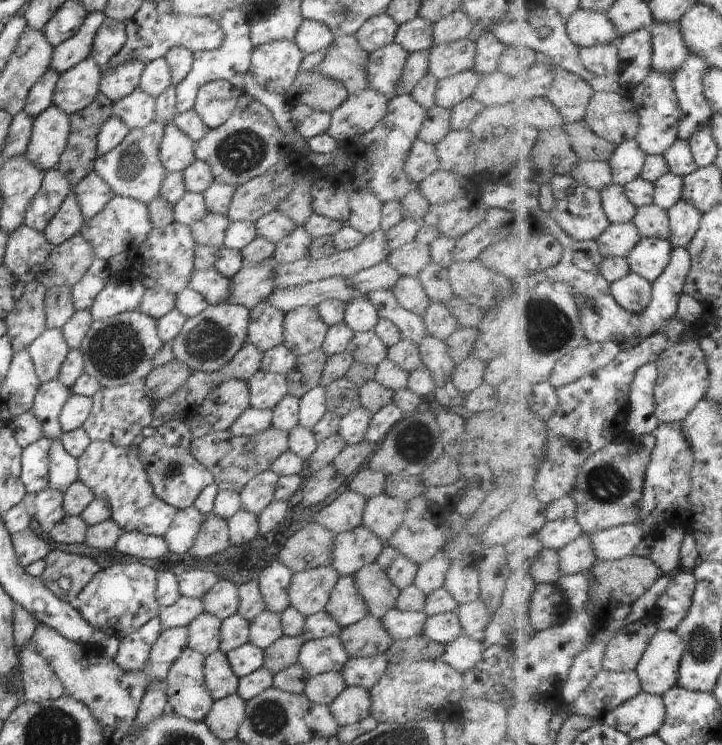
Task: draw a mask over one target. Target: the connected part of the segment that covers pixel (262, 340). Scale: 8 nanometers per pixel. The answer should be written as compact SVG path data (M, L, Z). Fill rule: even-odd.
M266 300L250 309L247 341L261 351L267 351L284 342L284 313Z

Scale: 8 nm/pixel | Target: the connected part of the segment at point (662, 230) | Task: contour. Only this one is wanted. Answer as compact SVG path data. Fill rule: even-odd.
M656 203L640 207L634 222L643 237L672 240L670 212Z

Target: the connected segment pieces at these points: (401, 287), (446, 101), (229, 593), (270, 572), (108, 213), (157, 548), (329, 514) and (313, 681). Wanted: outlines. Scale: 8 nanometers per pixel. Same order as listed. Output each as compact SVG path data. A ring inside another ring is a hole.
M400 277L391 290L402 308L422 316L430 306L430 299L418 277Z
M464 70L458 74L437 79L434 100L436 105L451 109L462 100L472 96L481 75L473 70Z
M220 579L210 588L210 592L201 599L204 611L220 620L224 620L231 614L236 613L239 605L237 587L237 585L229 580Z
M280 560L272 561L268 568L260 572L257 583L265 600L266 610L280 615L291 606L288 590L292 575L293 572Z
M114 196L106 207L102 208L102 213L85 220L79 233L92 245L96 258L107 261L116 254L138 248L148 238L152 229L147 205L128 197Z
M134 531L131 533L122 533L116 542L116 549L122 554L136 556L136 558L162 558L169 553L168 544L162 536L145 535L144 533Z
M347 489L344 493L338 494L330 504L324 506L314 520L334 534L350 532L363 524L366 503L367 500L363 496Z
M325 672L309 677L303 693L314 704L330 706L346 687L341 672Z

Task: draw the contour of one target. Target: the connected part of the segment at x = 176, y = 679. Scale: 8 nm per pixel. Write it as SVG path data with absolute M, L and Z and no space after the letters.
M186 647L171 666L162 685L173 712L196 722L205 722L213 705L205 684L204 659L204 655Z

